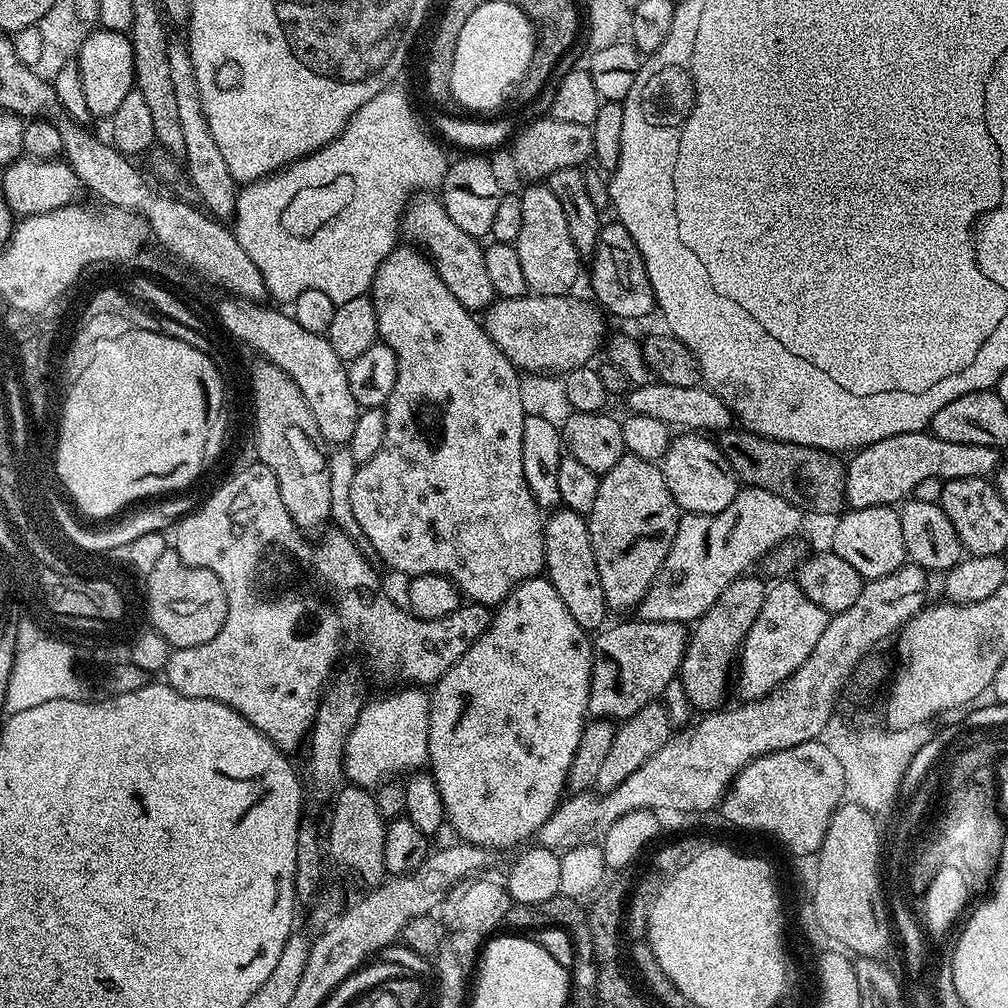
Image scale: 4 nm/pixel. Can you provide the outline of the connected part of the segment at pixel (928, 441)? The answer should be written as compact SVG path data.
M931 431L903 432L890 438L882 438L873 444L867 444L859 449L852 461L847 461L845 467L845 498L849 509L873 508L874 506L896 506L913 495L918 482L926 478L936 478L942 481L954 478L988 478L998 467L997 449L990 446L974 446L962 442L946 442L932 435Z

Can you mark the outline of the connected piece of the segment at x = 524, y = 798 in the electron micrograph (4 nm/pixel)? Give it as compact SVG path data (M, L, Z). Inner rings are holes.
M541 574L529 580L523 580L516 586L514 591L495 609L492 625L485 632L480 633L479 638L468 647L466 654L462 654L462 658L458 658L458 662L454 662L454 666L450 666L450 670L446 670L446 674L442 674L442 678L436 681L430 692L432 705L430 706L428 764L430 775L436 780L438 794L444 803L447 823L450 828L452 824L453 830L460 835L457 837L463 843L493 850L516 847L519 849L521 845L528 842L523 840L528 840L531 836L533 839L539 833L540 827L552 817L565 795L570 764L574 762L574 754L578 750L578 742L582 738L582 730L586 717L589 715L588 695L591 677L592 640L589 633L582 626L578 626L578 622L574 622L570 610L566 610L562 597L558 595L558 590L554 590L547 575Z

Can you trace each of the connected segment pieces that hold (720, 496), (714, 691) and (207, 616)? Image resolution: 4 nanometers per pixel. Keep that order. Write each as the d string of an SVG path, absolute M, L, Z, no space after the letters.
M704 434L676 435L669 439L662 461L665 482L674 502L680 510L697 516L713 516L726 510L736 497L738 479L730 462L720 452L717 441Z
M745 574L730 582L730 586L718 594L714 606L710 606L710 610L695 621L688 637L678 677L685 687L691 707L696 710L701 708L701 713L717 711L725 703L728 679L731 676L733 679L734 665L740 654L740 646L744 643L744 635L750 626L754 626L754 622L758 622L758 614L762 614L762 602L766 602L769 585L752 575Z
M170 550L162 554L154 570L146 573L146 580L148 580L148 616L152 619L151 627L159 636L166 637L173 649L202 646L210 642L210 638L214 638L218 630L222 630L226 622L228 603L226 602L226 590L222 582L218 582L218 574L205 568L190 566L175 550Z

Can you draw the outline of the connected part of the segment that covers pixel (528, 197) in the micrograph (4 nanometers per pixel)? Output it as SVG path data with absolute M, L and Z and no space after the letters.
M532 182L525 192L519 193L522 202L522 231L518 233L515 246L521 259L529 293L537 296L563 296L571 293L580 276L580 251L570 239L566 227L566 214L544 182Z

